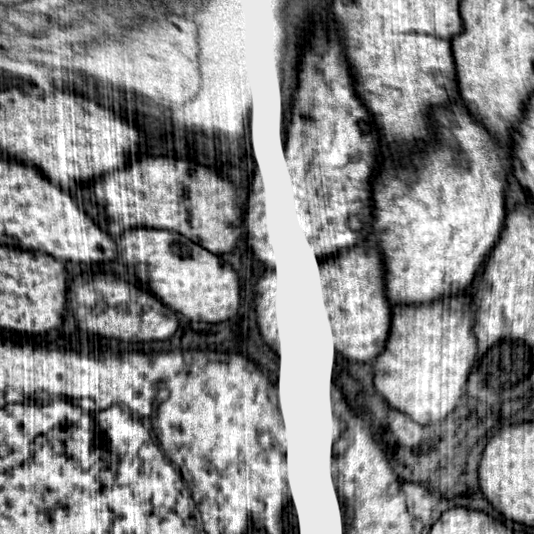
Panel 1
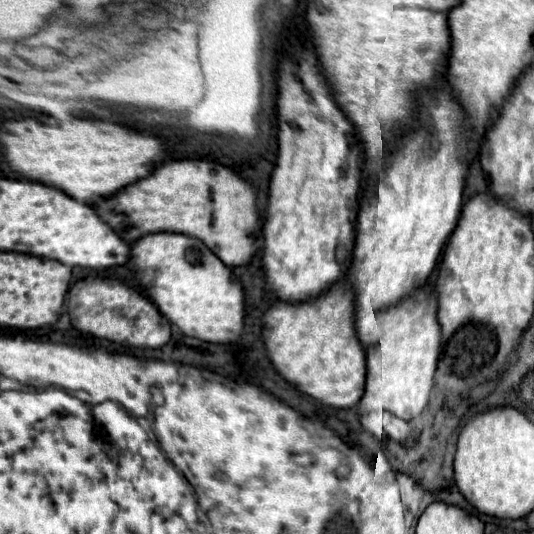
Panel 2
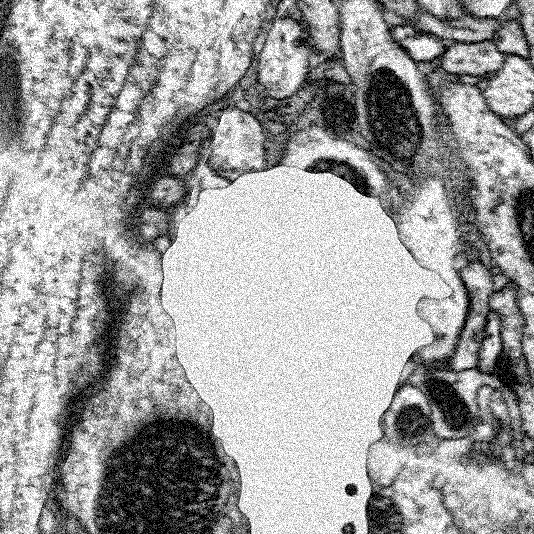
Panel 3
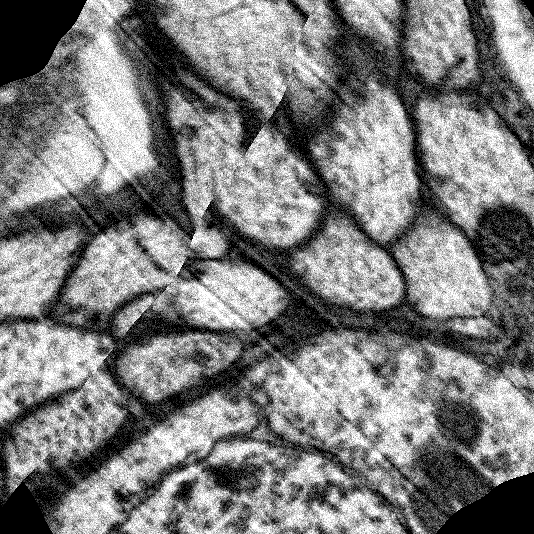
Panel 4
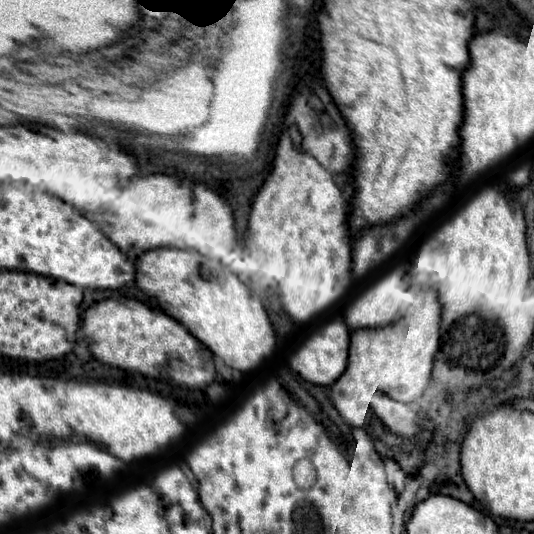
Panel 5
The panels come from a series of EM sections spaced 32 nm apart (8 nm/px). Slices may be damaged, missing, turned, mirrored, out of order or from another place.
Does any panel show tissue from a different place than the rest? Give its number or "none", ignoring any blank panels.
3

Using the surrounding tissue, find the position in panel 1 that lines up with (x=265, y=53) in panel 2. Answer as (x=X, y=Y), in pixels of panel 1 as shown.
(x=291, y=49)

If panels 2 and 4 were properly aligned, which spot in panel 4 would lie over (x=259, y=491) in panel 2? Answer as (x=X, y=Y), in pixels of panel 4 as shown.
(x=374, y=417)

